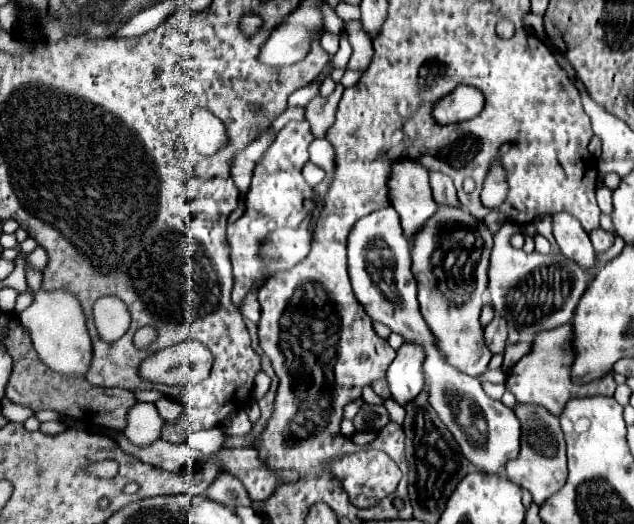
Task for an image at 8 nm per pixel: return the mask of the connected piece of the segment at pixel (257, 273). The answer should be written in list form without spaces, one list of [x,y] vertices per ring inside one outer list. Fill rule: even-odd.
[[[289,121],[273,141],[271,149],[263,155],[263,161],[255,167],[253,179],[251,179],[251,189],[245,197],[245,213],[239,217],[235,223],[227,225],[227,243],[231,249],[231,263],[233,263],[233,277],[235,277],[235,287],[233,287],[233,303],[239,307],[249,289],[255,285],[255,281],[265,273],[265,265],[259,259],[259,249],[261,241],[275,231],[277,227],[297,227],[311,211],[305,207],[307,197],[311,195],[313,201],[313,191],[305,183],[301,169],[309,161],[307,147],[313,141],[313,133],[309,131],[307,121]]]

